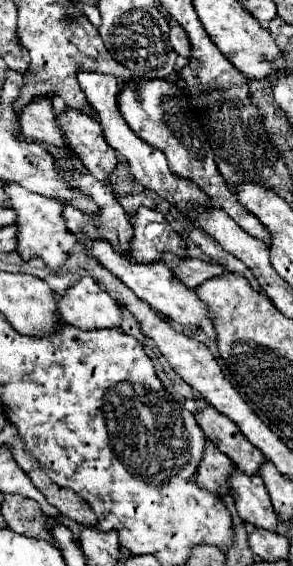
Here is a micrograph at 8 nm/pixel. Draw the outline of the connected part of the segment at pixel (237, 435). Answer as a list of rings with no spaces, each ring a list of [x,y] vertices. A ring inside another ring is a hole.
[[[199,399],[199,403],[203,403],[205,409],[197,413],[197,423],[207,439],[211,439],[219,447],[219,451],[231,457],[239,471],[243,471],[245,475],[255,475],[267,461],[265,455],[243,437],[243,433],[231,419],[209,407],[203,399]]]

